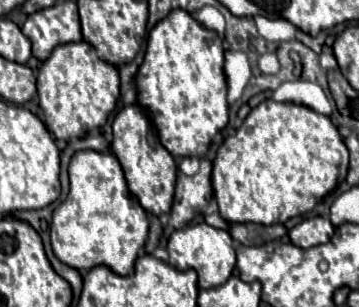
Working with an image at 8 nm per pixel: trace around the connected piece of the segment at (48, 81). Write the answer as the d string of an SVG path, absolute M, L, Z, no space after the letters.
M65 43L55 47L49 59L41 63L37 73L37 95L47 129L57 139L67 141L105 125L119 99L119 73L113 65L101 61L89 43Z

